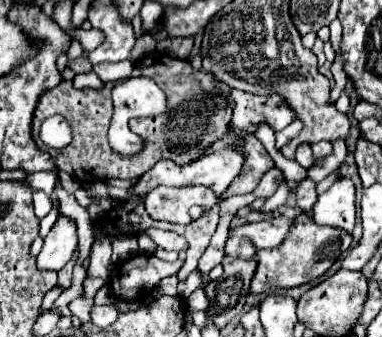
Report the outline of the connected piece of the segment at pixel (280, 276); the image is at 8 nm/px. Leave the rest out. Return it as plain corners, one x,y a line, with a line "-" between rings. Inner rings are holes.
305,213
297,217
297,225
293,225
293,233
277,247
277,249
261,249
257,251
259,267
251,281
251,293
267,293
275,289
291,289
305,285
323,273
339,259
341,253
345,253
351,245
351,235
341,233
339,229
327,229
317,225
313,219
309,219

